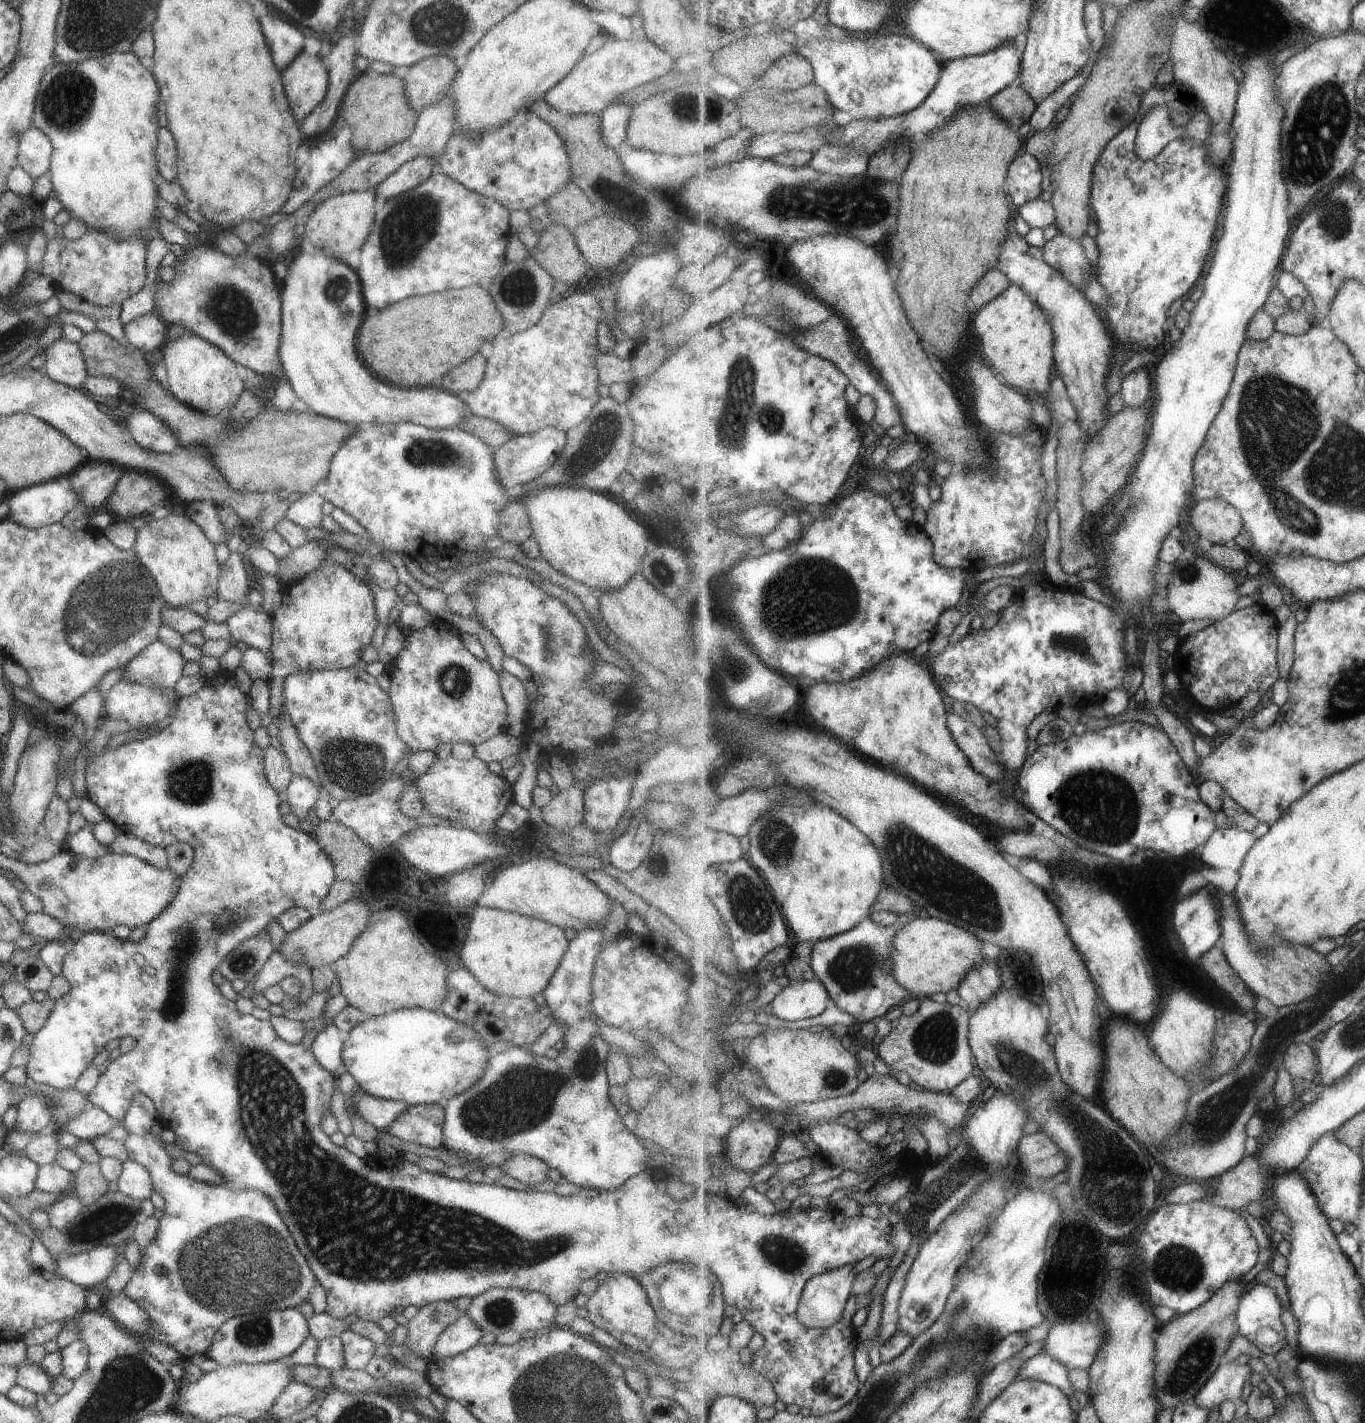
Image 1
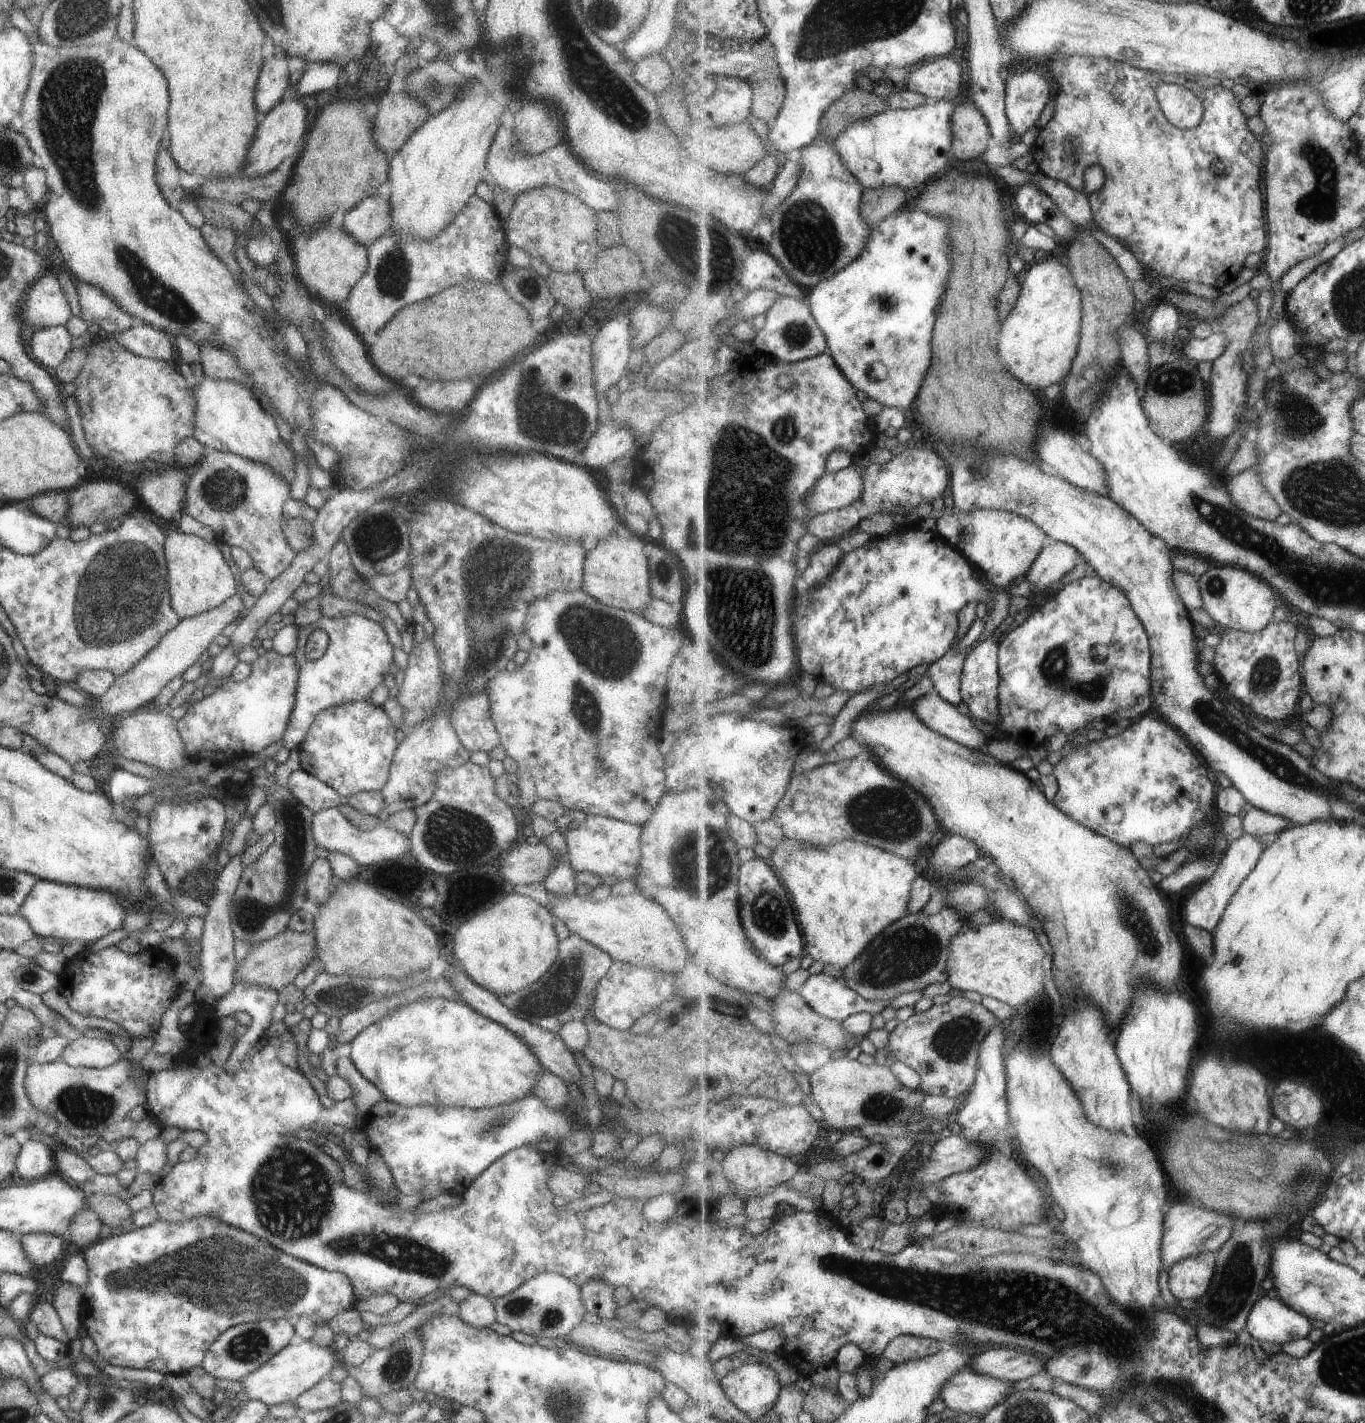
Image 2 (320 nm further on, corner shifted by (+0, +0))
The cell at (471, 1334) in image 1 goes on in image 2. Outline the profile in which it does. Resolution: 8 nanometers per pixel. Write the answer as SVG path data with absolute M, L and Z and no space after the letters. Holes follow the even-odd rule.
M472 1293L459 1302L455 1316L472 1327L488 1328L494 1322L493 1300Z

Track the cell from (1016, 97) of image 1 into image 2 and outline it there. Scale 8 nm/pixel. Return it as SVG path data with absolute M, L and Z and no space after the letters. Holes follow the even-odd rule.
M968 97L958 104L953 118L953 156L959 162L975 160L981 156L991 140L992 132L984 112Z

